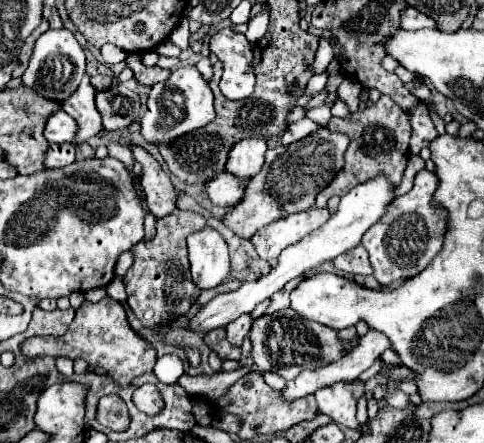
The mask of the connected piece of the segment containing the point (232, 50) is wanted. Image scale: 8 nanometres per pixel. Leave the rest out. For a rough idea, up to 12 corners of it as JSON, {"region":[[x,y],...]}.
{"region":[[221,28],[211,52],[223,62],[229,100],[253,92],[253,52],[245,34]]}

